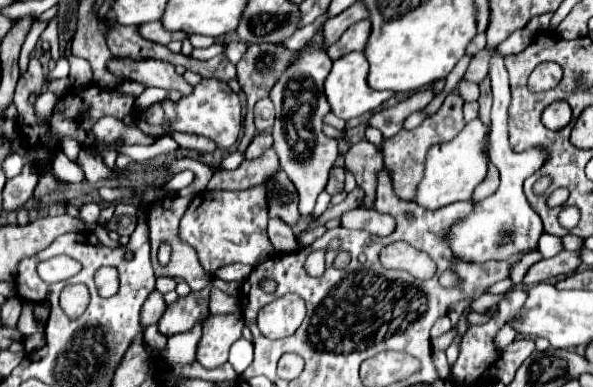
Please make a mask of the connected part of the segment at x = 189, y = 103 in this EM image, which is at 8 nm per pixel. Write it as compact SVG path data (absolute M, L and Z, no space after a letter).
M202 80L190 96L184 96L178 102L162 100L160 104L154 104L138 122L138 128L152 136L164 136L166 128L174 128L178 132L190 132L198 136L206 136L216 141L220 150L230 148L240 134L242 118L240 118L240 100L238 94L230 90L226 82L220 80Z

